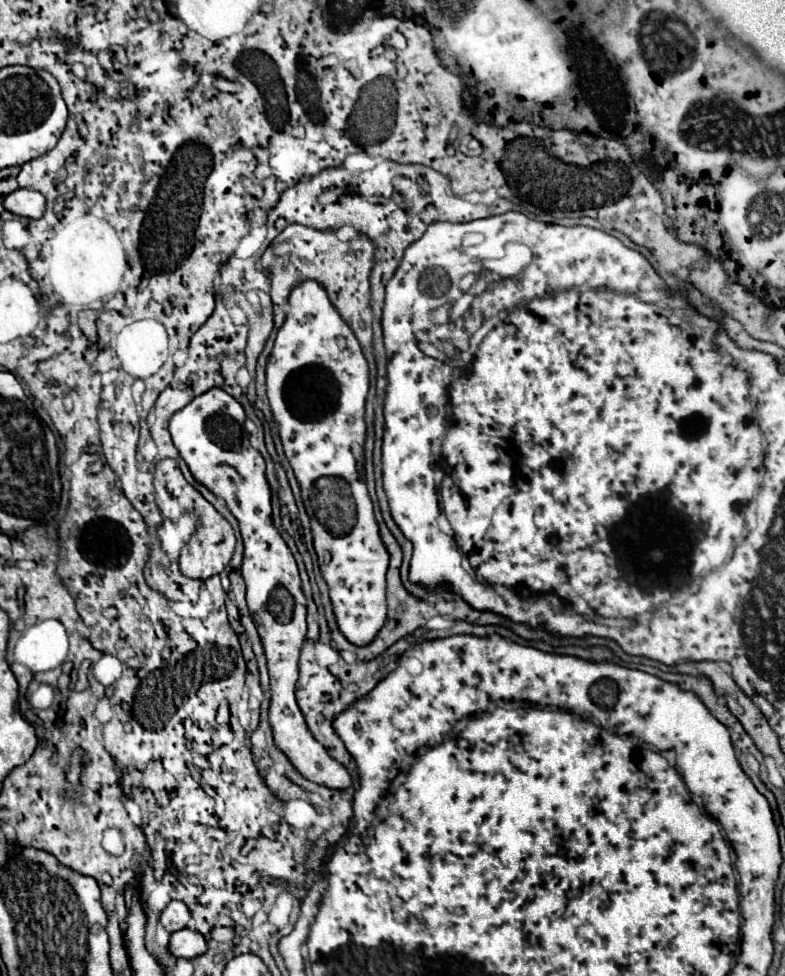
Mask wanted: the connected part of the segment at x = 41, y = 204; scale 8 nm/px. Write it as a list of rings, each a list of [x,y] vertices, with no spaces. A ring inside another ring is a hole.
[[[17,189],[9,193],[3,205],[7,211],[29,219],[39,219],[45,213],[45,197],[33,189]]]

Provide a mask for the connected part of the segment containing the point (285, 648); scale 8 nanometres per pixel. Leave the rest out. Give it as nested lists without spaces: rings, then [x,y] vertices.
[[[221,387],[195,397],[189,405],[177,411],[169,421],[173,443],[187,463],[193,477],[203,483],[213,495],[225,499],[229,511],[239,521],[245,543],[241,575],[247,585],[247,605],[257,623],[257,631],[267,655],[271,677],[271,709],[269,723],[275,745],[289,757],[293,767],[309,781],[329,789],[351,787],[347,769],[335,761],[321,743],[317,743],[303,719],[295,701],[295,683],[299,679],[299,653],[307,635],[307,601],[301,591],[297,563],[271,521],[271,489],[265,479],[265,461],[259,451],[249,445],[249,433],[243,429],[245,411],[241,403]]]

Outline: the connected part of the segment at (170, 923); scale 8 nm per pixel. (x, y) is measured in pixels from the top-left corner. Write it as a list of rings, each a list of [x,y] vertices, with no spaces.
[[[171,901],[161,911],[159,921],[169,933],[173,933],[173,931],[179,931],[179,929],[187,927],[187,923],[191,921],[191,913],[189,913],[189,909],[187,909],[187,905],[183,901]]]

